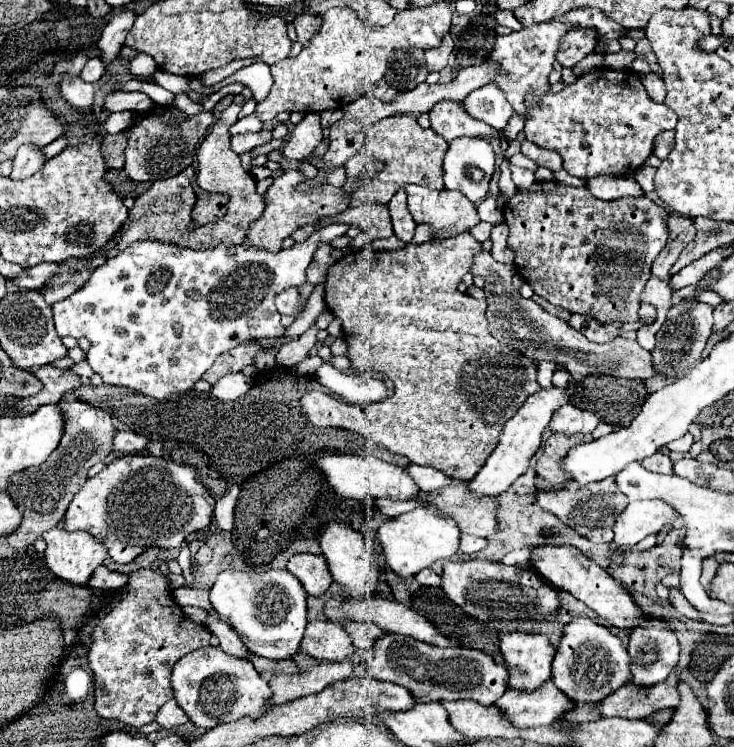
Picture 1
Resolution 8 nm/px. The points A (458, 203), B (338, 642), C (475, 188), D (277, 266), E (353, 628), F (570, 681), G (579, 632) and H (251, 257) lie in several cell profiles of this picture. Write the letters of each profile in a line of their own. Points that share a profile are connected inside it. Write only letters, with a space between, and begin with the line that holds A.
A
B
C
D H
E
F G

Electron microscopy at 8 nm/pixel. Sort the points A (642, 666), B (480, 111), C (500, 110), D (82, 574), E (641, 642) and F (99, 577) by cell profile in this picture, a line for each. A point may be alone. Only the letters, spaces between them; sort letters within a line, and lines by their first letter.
A E
B C
D
F

